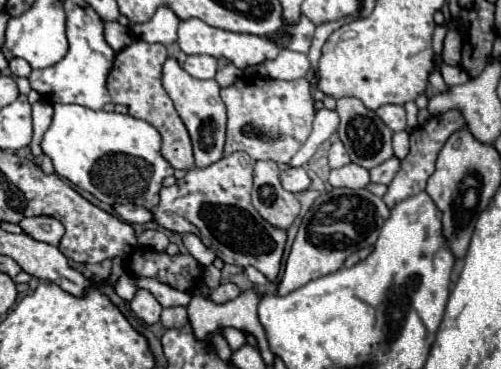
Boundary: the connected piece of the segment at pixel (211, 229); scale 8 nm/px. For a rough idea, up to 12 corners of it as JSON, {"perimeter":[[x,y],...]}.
{"perimeter":[[247,153],[161,189],[159,227],[269,281],[287,233],[251,205]]}

